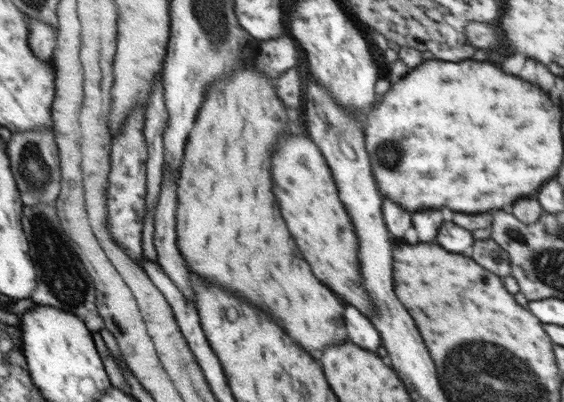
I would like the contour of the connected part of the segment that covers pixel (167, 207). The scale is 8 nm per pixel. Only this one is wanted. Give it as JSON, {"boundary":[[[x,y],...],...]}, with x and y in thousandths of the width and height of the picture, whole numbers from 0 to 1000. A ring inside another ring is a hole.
{"boundary":[[[291,423],[285,478],[273,520],[271,602],[278,624],[278,657],[307,699],[323,734],[337,751],[346,751],[337,677],[332,649],[324,644],[314,612],[310,582],[310,517],[314,517],[314,425]]]}

